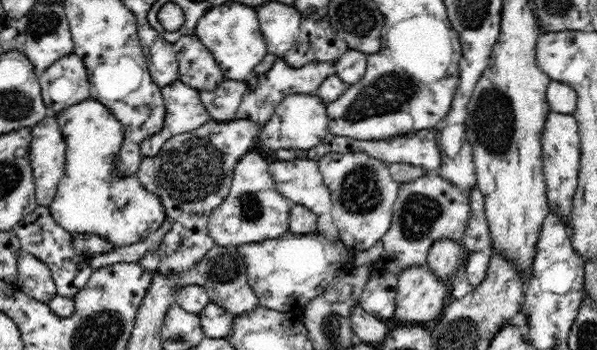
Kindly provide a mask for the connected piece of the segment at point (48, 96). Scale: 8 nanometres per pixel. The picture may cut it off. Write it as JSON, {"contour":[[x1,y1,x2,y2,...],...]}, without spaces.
{"contour":[[75,53,59,58,37,75,44,104,53,112,62,112,91,98,90,81,83,60]]}

